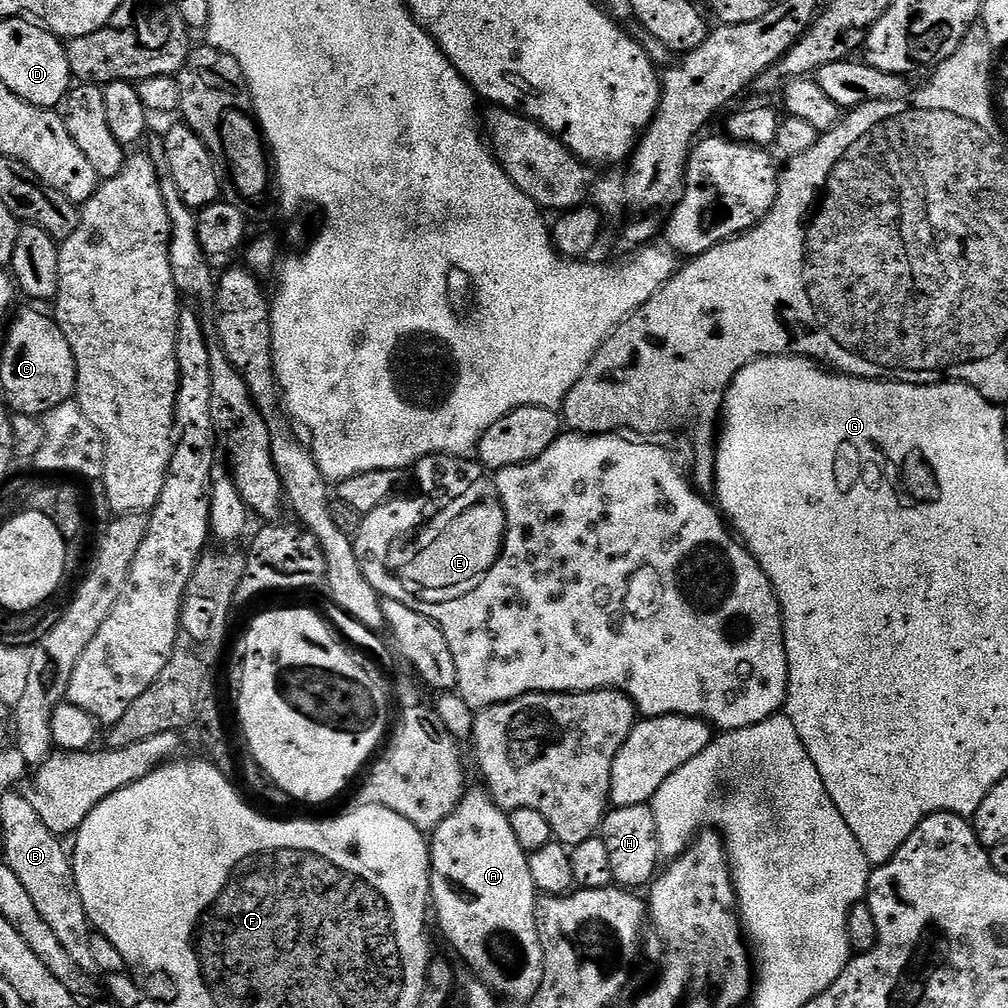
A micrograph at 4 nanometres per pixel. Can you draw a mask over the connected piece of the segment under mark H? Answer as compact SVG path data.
M648 804L622 806L605 812L604 820L598 829L598 835L602 842L606 842L612 878L619 887L640 890L640 887L643 889L645 886L651 885L661 867L662 857L658 850L658 834L654 826L654 814Z

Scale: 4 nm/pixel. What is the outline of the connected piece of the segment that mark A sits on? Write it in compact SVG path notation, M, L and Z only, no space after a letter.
M483 787L465 791L456 807L449 811L445 820L437 828L430 832L430 904L434 909L434 920L440 923L440 932L448 939L448 944L460 955L460 960L473 972L475 979L496 993L497 997L508 1000L520 1000L531 997L540 987L540 979L544 973L544 959L542 958L542 946L540 935L536 925L536 901L538 893L534 886L534 878L530 878L530 866L528 865L529 853L518 846L518 838L514 838L514 830L510 830L508 812L492 803L491 796Z

